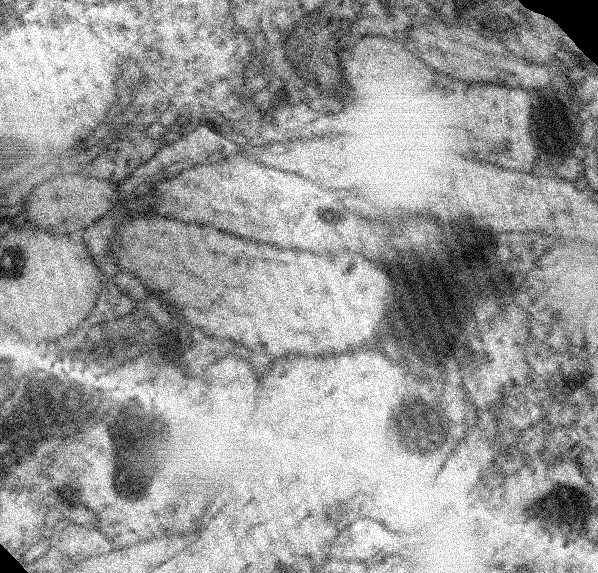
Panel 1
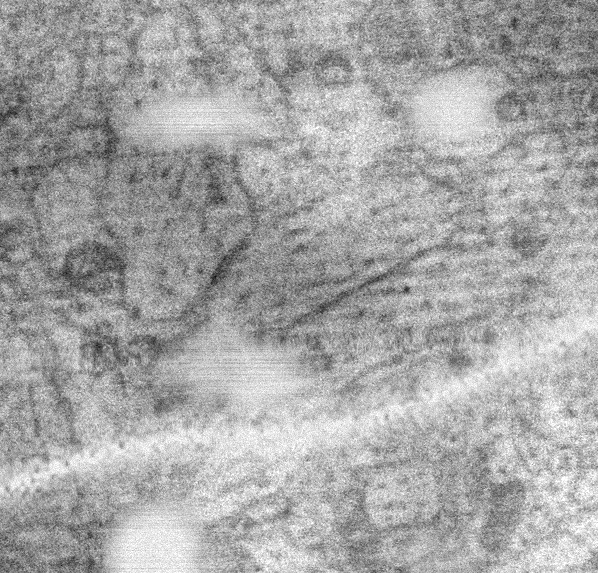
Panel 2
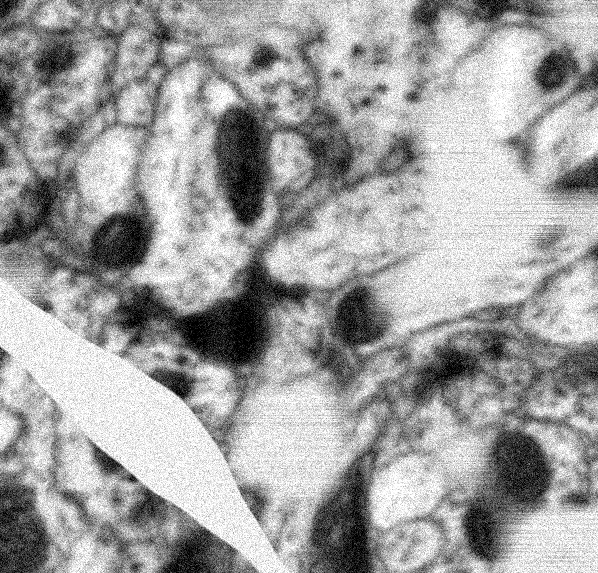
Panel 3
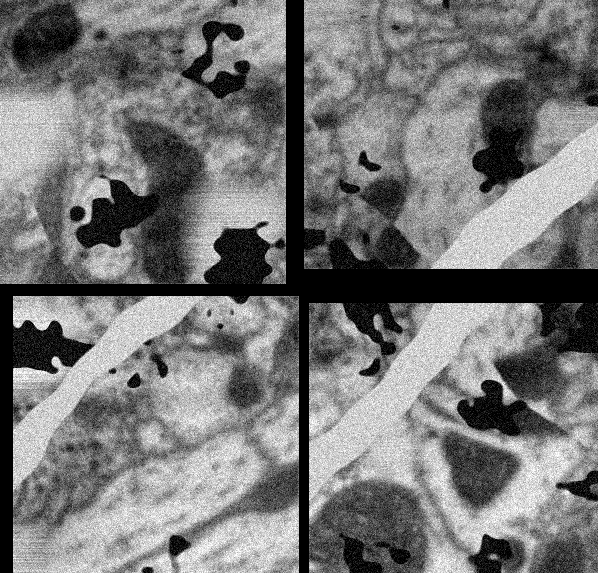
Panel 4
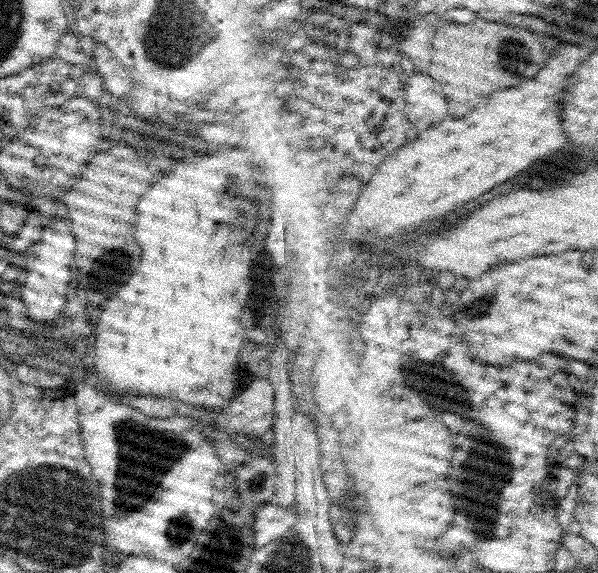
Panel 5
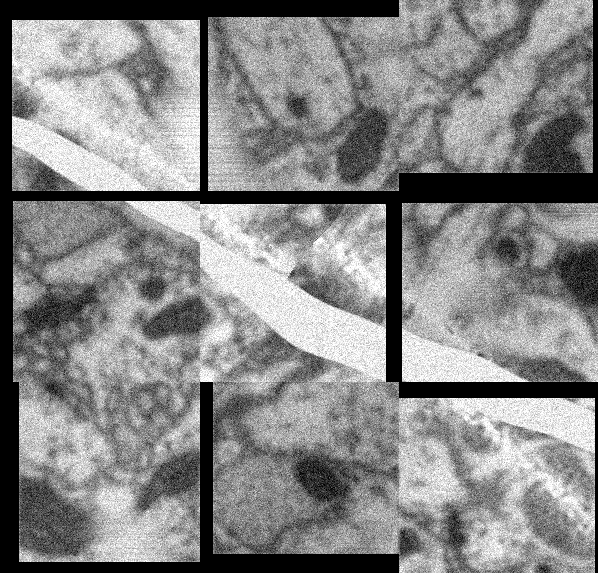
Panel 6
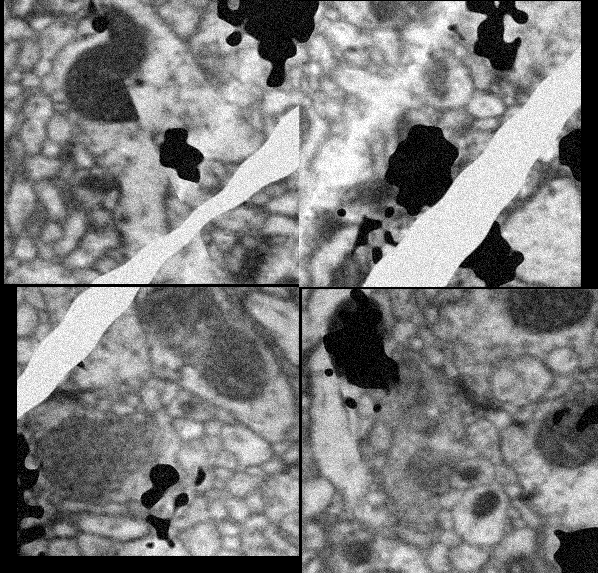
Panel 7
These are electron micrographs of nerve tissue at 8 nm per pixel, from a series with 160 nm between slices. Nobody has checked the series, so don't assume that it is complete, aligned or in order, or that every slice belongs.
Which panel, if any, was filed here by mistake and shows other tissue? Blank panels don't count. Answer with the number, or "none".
7

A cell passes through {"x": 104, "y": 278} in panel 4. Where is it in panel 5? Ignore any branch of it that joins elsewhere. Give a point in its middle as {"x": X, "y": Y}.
{"x": 425, "y": 512}

